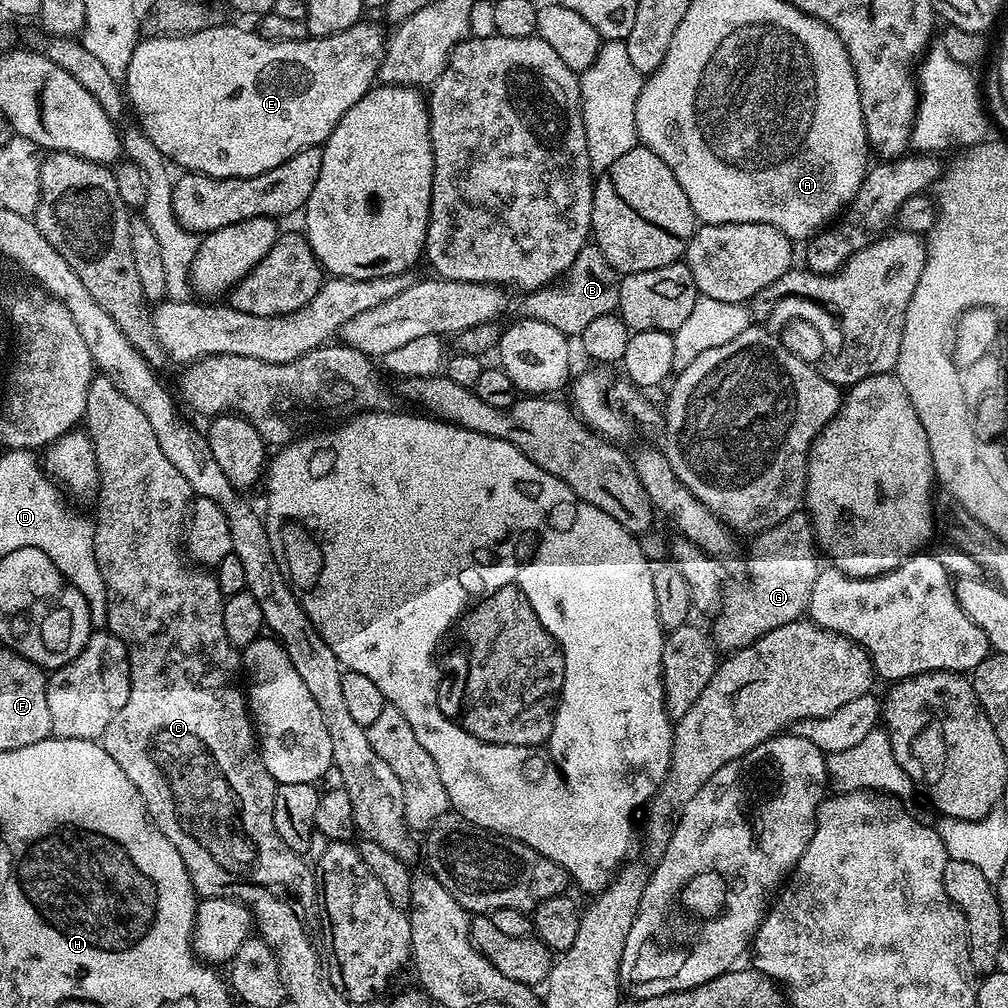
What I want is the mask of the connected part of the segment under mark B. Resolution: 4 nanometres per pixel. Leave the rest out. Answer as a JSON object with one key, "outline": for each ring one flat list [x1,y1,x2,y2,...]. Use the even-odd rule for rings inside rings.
{"outline":[[589,242,584,245,578,258,574,258,572,267,563,282,540,288,523,297,523,315,529,320,547,322,564,336,579,338,582,330,586,330,586,325,594,322,594,318,602,318,602,314,617,311,620,281,621,277,612,269,610,262,606,262,602,250,597,248,595,243]]}

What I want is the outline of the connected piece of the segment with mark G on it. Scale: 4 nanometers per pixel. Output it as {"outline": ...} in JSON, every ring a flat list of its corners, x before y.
{"outline":[[798,510,790,514,790,518,770,526,764,532,755,533,753,540,756,541,748,548,748,585,741,590,737,600,729,599,711,621,712,642,724,654,731,654,737,648,750,646,759,636,765,636,770,630,801,619,807,613,810,590,814,590,814,582,822,570,822,564,816,561,818,552,814,547,814,533,810,527,810,516,807,511]]}

